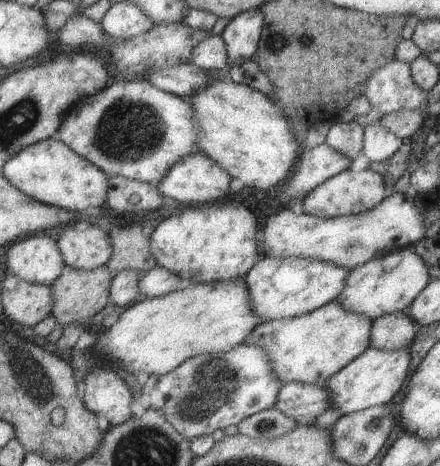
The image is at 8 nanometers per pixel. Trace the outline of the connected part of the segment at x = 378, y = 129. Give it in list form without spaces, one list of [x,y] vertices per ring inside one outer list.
[[[378,122],[365,126],[363,136],[363,153],[372,163],[390,158],[403,145],[402,139],[380,126]]]

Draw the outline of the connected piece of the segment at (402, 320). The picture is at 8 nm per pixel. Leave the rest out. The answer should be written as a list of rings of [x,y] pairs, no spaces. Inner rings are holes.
[[[407,310],[385,314],[372,322],[369,347],[378,350],[409,350],[419,327]]]

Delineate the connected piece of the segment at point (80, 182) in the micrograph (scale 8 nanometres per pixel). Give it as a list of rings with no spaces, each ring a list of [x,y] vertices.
[[[57,137],[26,146],[4,164],[1,173],[12,186],[28,194],[29,197],[72,212],[94,212],[108,198],[109,176]]]

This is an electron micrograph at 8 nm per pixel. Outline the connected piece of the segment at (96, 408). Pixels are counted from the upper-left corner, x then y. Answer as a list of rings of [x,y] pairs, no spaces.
[[[92,367],[81,385],[84,406],[94,414],[106,416],[112,427],[132,418],[130,404],[133,394],[126,382],[110,368]]]

